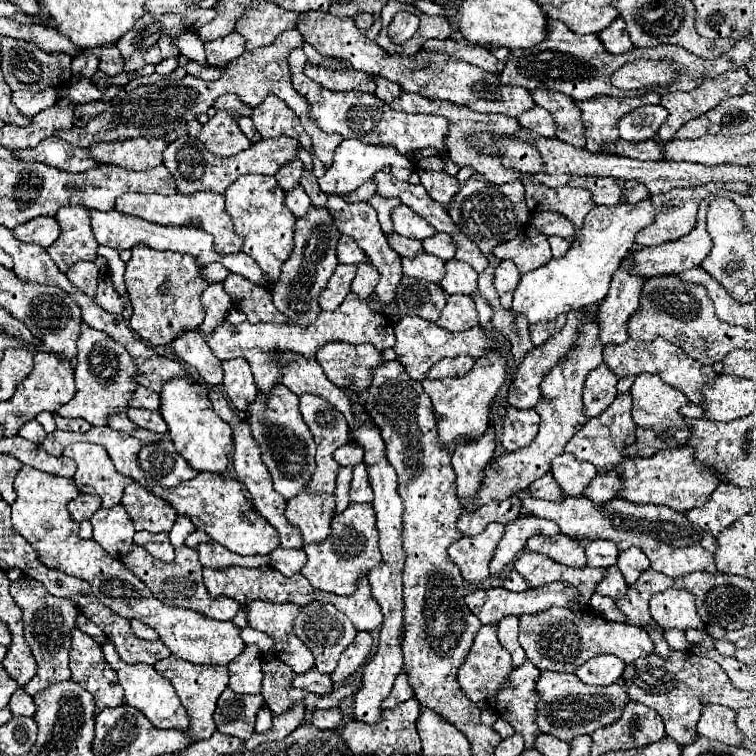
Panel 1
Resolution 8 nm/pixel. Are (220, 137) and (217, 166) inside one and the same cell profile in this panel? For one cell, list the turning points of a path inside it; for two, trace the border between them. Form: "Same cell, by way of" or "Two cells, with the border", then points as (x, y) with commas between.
Two cells, with the border (198, 138), (211, 153), (219, 157), (232, 157), (241, 151), (249, 149), (252, 144)

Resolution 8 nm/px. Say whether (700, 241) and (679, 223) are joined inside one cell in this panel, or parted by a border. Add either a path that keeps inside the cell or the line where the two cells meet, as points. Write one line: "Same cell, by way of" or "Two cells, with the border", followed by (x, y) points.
Two cells, with the border (637, 247), (661, 245), (661, 243), (677, 241), (677, 239), (688, 235), (696, 225), (699, 205), (705, 199), (710, 199)

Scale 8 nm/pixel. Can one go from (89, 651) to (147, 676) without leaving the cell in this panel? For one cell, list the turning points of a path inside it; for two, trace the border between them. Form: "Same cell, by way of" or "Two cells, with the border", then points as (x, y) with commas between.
Two cells, with the border (102, 646), (105, 661), (111, 666), (111, 669), (115, 670), (119, 683), (124, 689), (124, 704)

